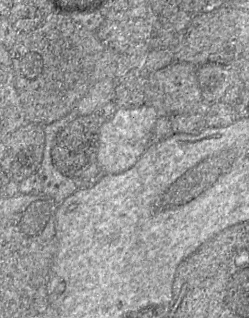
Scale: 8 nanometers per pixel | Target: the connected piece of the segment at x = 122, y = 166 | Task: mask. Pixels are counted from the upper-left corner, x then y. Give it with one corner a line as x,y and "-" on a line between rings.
152,105
117,108
114,115
100,126
96,163
105,174
119,174
133,167
152,142
155,123
160,116

